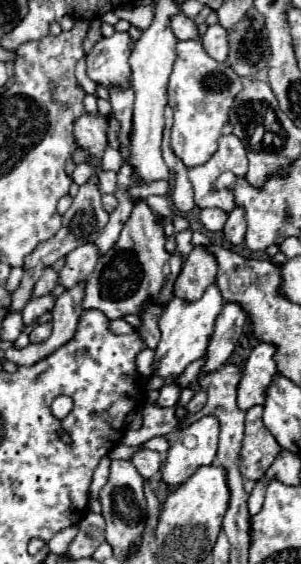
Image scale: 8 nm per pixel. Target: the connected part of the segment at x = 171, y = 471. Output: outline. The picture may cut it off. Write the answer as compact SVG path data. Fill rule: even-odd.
M201 417L173 435L161 469L167 485L181 485L199 467L213 463L217 453L217 429L219 425L215 417Z

